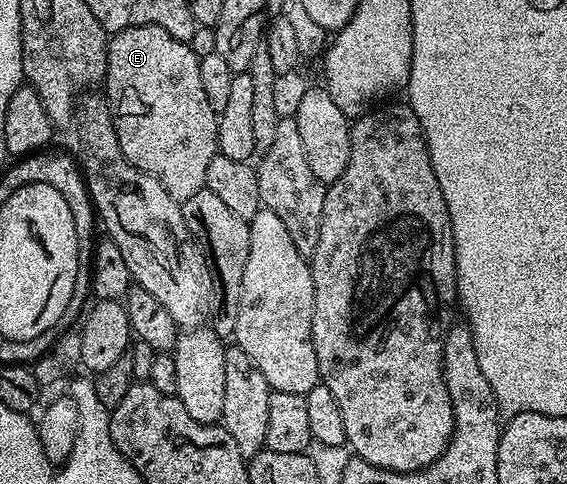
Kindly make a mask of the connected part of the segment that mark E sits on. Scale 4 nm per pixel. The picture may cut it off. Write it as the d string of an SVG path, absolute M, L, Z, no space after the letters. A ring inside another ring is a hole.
M144 24L131 26L109 36L107 70L103 91L113 109L113 125L119 146L129 164L153 176L171 194L171 198L184 202L191 194L205 187L207 165L217 151L217 111L207 102L203 81L199 78L201 57L196 56L188 42L175 38L163 26Z

